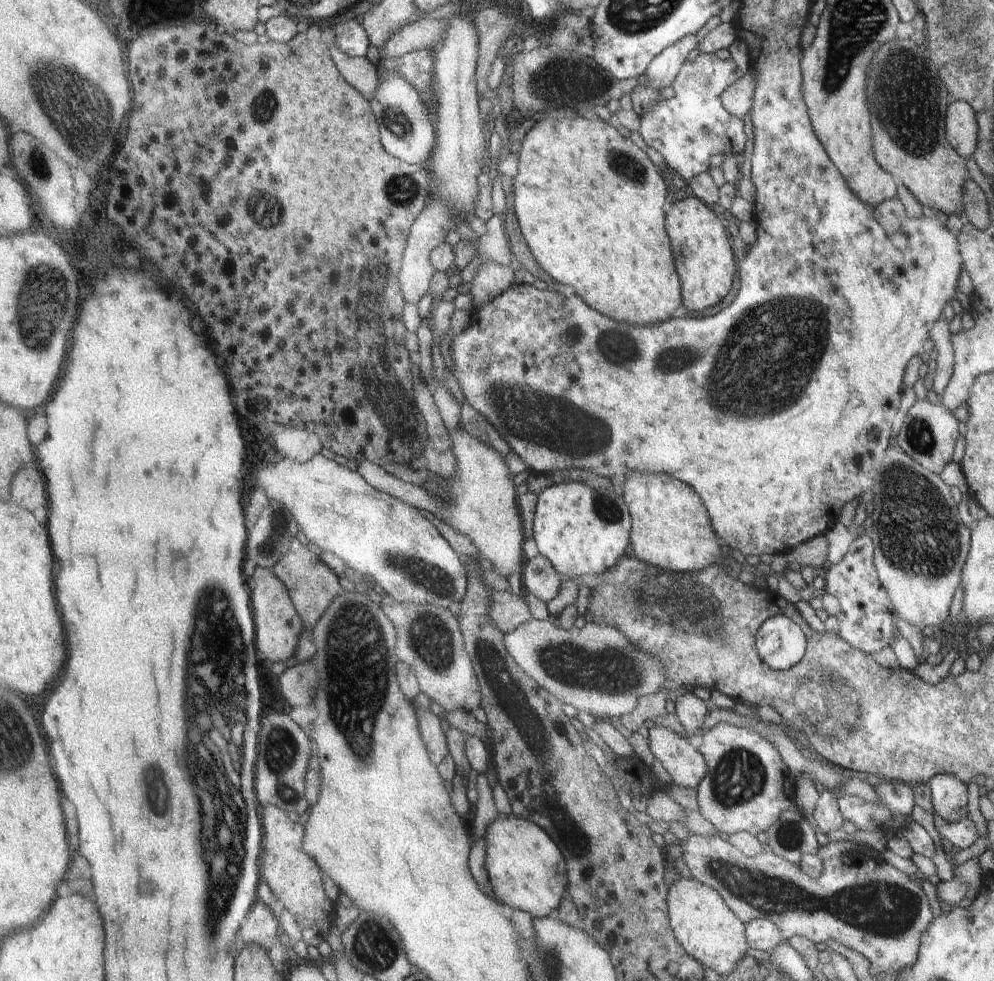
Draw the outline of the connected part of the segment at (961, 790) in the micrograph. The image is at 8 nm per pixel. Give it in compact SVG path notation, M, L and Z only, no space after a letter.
M940 774L929 778L933 815L940 816L945 822L961 820L966 816L966 786L953 775Z

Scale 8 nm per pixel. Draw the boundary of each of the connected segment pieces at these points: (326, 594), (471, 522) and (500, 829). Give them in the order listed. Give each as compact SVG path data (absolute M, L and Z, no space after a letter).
M298 539L293 540L287 554L282 556L280 562L271 570L286 584L293 604L304 622L304 632L300 636L295 658L299 662L301 660L309 661L317 652L314 628L334 600L339 595L345 595L346 592L341 587L338 574L320 556L311 552L307 546L303 546Z
M460 428L454 435L452 433L450 435L452 449L457 457L458 475L448 481L448 494L457 506L448 505L431 491L414 483L407 484L406 481L401 482L401 492L391 492L391 474L367 459L360 461L357 469L375 488L381 488L383 492L389 493L407 504L433 513L436 521L443 519L457 530L467 534L481 549L482 555L486 556L487 567L491 567L497 574L504 577L511 576L517 567L522 568L526 561L523 554L525 540L523 520L518 499L515 498L513 476L499 451L471 436L469 431L461 431L462 429Z
M500 814L497 820L490 824L485 840L488 854L486 867L496 890L495 897L515 910L527 911L540 919L551 914L556 915L568 892L568 868L560 846L548 835L548 832L533 821L524 819L520 814Z

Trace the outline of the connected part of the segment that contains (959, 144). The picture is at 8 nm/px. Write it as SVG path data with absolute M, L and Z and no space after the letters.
M953 101L946 108L944 133L947 142L962 157L976 149L977 125L974 110L965 101Z

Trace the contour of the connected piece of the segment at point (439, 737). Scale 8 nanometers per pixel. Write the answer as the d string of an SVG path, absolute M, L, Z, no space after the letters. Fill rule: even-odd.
M416 708L418 719L420 720L420 729L424 736L425 744L428 745L428 751L432 761L437 765L443 762L443 758L450 754L447 732L442 727L441 718L436 716L428 709Z

